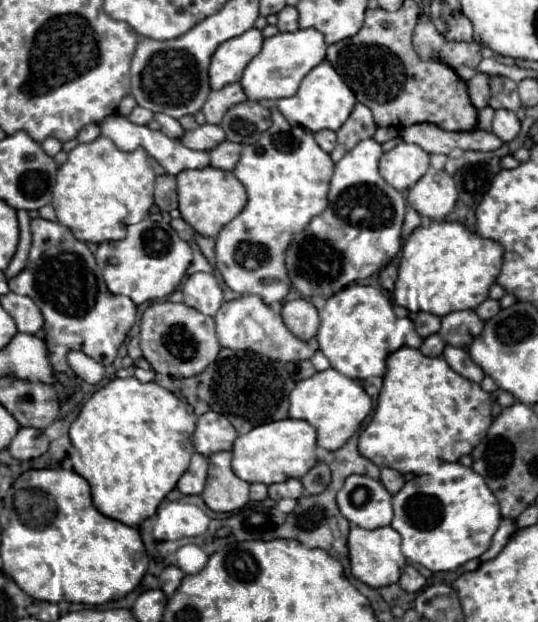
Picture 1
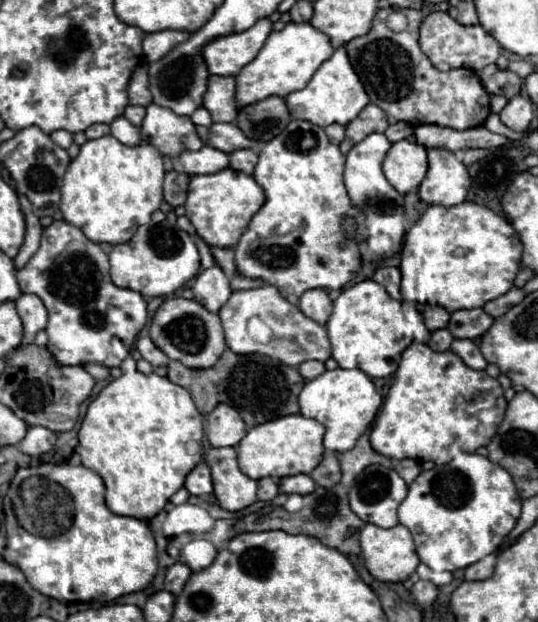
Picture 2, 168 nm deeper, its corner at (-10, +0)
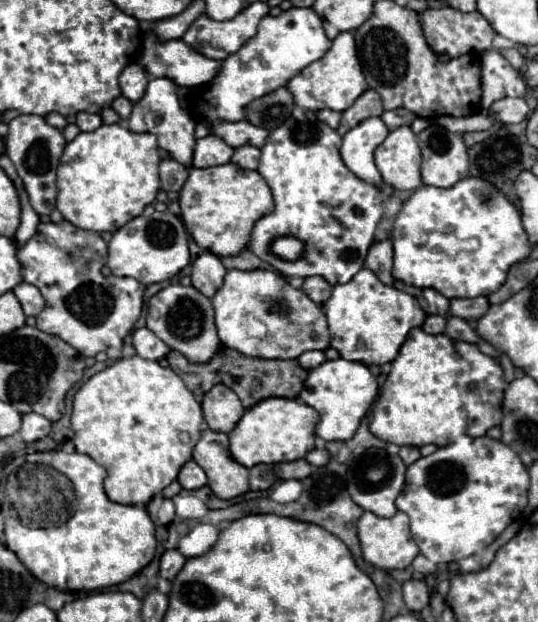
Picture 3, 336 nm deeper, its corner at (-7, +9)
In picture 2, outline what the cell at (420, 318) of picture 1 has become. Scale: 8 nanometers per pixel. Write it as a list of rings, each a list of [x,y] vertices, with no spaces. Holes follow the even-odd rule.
[[[427,305],[427,307],[423,309],[423,319],[425,319],[425,325],[427,325],[429,331],[435,331],[435,329],[443,329],[443,327],[447,327],[449,317],[451,317],[451,313],[445,311],[445,309],[439,307],[439,305],[435,305],[435,307]]]

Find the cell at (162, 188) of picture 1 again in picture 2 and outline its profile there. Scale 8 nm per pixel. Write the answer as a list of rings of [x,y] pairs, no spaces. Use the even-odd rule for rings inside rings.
[[[169,171],[165,173],[165,201],[171,207],[183,205],[187,199],[187,185],[189,185],[189,175],[187,173],[179,173],[179,171]]]

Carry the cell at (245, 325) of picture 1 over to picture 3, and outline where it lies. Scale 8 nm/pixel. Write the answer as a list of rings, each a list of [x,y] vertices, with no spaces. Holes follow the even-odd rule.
[[[230,270],[220,292],[212,298],[216,328],[224,346],[244,356],[260,358],[298,358],[306,350],[326,350],[330,346],[328,324],[322,308],[308,300],[302,290],[288,284],[272,270]]]

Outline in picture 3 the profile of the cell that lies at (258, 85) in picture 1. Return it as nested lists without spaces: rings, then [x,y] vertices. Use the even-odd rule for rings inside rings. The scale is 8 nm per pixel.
[[[290,8],[280,16],[266,16],[258,26],[258,34],[244,44],[236,54],[228,56],[222,62],[222,70],[216,80],[206,88],[200,90],[200,102],[196,114],[208,126],[212,120],[242,120],[244,106],[252,100],[286,86],[290,78],[294,78],[302,68],[312,64],[314,60],[322,58],[328,48],[330,40],[324,34],[322,20],[316,16],[312,8]]]

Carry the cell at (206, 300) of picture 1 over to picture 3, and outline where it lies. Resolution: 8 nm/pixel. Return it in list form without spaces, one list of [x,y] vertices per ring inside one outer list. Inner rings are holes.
[[[204,252],[192,264],[192,286],[208,298],[212,298],[216,290],[222,286],[224,276],[226,276],[226,268],[222,266],[220,258],[212,252]]]

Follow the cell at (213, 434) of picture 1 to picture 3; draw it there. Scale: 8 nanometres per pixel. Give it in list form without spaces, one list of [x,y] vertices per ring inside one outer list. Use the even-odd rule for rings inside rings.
[[[216,384],[202,400],[204,420],[210,430],[214,432],[232,432],[238,420],[244,414],[244,408],[238,396],[224,384]]]

